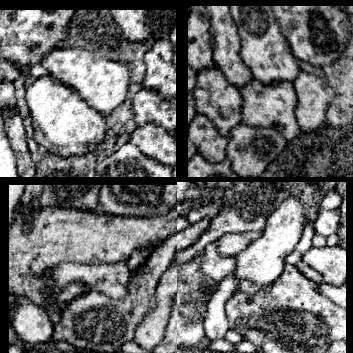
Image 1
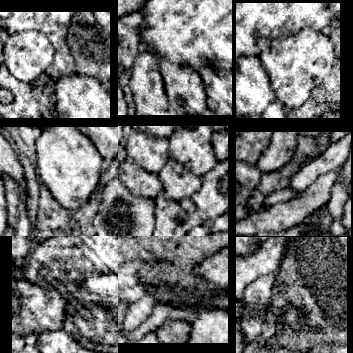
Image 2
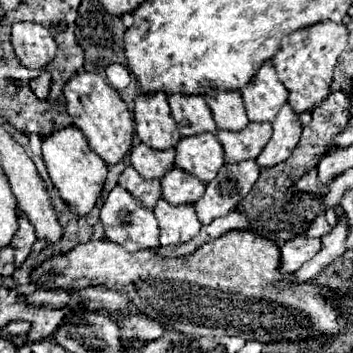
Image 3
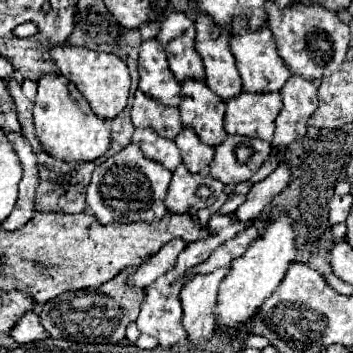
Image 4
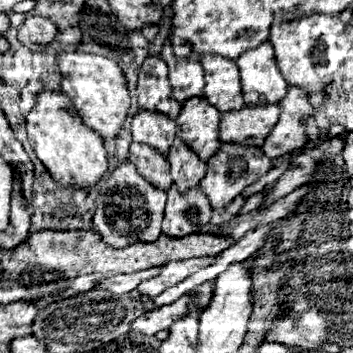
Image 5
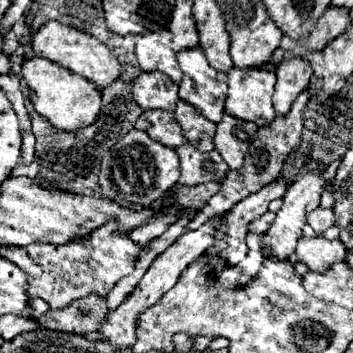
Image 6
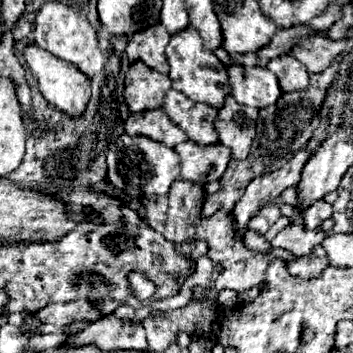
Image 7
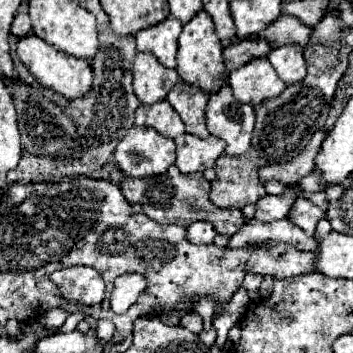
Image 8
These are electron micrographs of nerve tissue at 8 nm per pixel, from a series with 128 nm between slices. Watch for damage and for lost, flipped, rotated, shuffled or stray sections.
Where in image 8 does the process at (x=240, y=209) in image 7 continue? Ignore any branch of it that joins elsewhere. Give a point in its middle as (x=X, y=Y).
(x=291, y=173)

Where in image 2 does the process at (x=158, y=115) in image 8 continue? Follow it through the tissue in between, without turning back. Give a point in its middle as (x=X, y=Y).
(x=146, y=185)

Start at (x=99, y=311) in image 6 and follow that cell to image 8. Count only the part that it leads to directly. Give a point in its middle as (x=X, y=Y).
(x=53, y=319)

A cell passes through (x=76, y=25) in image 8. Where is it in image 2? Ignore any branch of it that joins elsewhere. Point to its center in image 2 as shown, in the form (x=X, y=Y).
(x=83, y=105)

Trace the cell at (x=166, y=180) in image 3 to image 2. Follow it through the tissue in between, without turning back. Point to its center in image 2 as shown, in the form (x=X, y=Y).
(x=178, y=182)

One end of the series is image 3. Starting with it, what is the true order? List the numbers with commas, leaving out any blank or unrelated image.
3, 2, 5, 4, 1, 6, 7, 8

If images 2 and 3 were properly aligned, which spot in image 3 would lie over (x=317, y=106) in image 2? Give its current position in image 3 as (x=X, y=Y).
(x=333, y=97)

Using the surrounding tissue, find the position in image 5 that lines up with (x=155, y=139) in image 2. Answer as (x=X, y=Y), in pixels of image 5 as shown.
(x=160, y=133)

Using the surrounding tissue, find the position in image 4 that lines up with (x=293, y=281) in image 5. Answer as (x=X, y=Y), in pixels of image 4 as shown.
(x=300, y=281)

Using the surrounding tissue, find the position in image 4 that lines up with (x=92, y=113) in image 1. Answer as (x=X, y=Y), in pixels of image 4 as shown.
(x=95, y=103)

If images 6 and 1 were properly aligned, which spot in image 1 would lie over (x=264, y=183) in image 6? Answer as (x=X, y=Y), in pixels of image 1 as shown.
(x=261, y=187)

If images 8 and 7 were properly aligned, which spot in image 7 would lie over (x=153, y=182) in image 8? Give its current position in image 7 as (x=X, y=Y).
(x=153, y=185)

